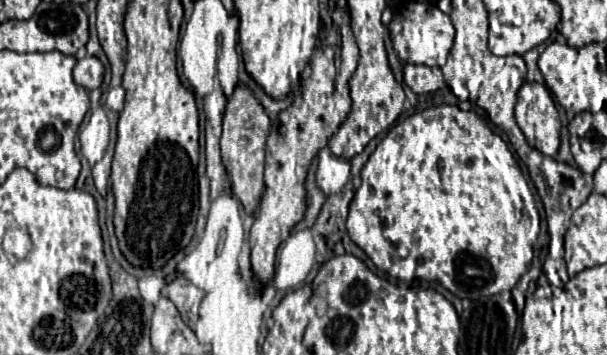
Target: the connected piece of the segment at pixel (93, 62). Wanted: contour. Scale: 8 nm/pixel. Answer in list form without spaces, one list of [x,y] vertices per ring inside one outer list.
[[[86,56],[74,66],[74,82],[86,90],[96,90],[103,82],[104,66],[98,58]]]

